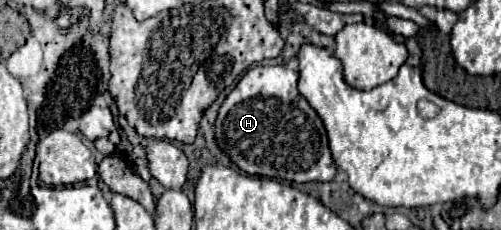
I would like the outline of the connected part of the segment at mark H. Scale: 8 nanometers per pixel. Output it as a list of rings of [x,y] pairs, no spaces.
[[[286,65],[252,67],[232,89],[216,119],[216,141],[246,173],[294,183],[324,183],[336,175],[322,119],[298,91],[300,73]]]

